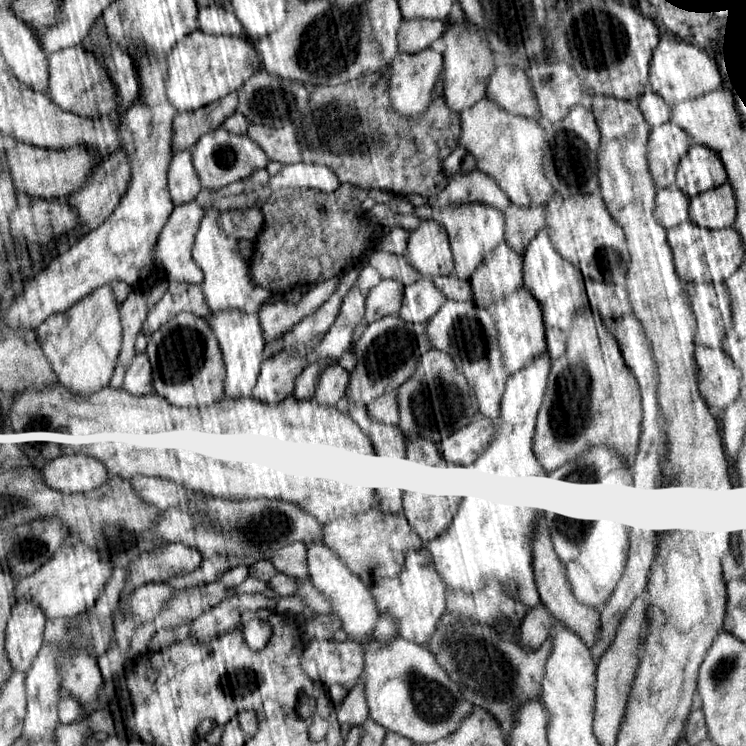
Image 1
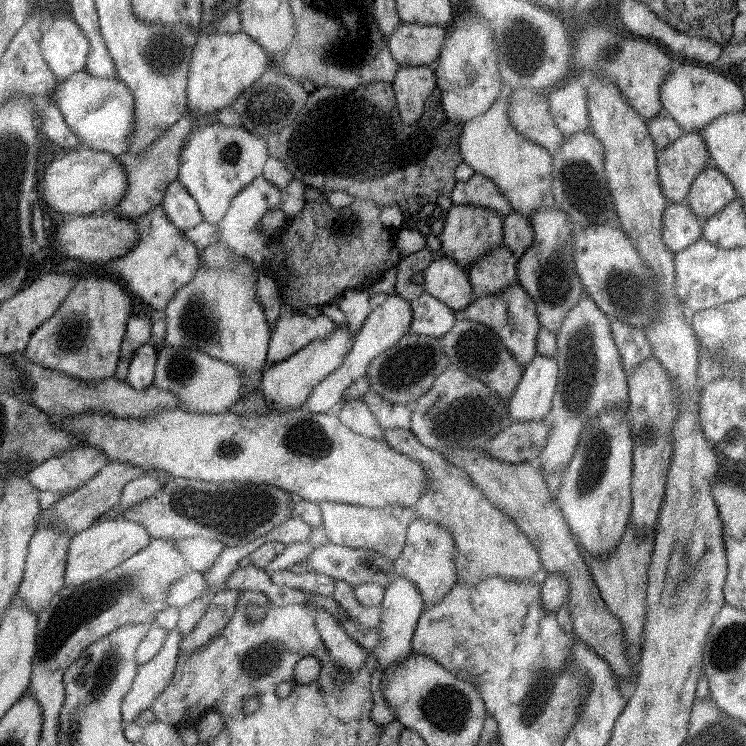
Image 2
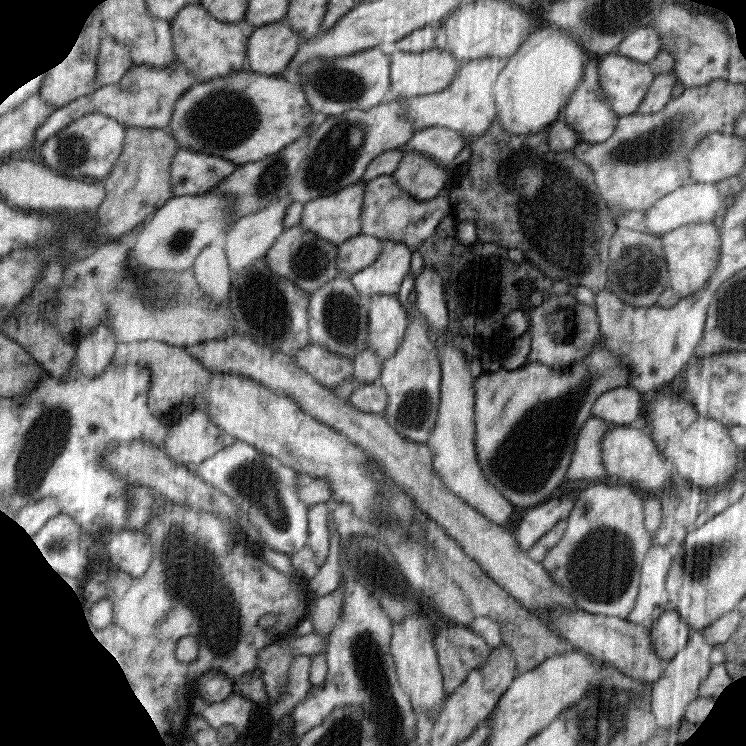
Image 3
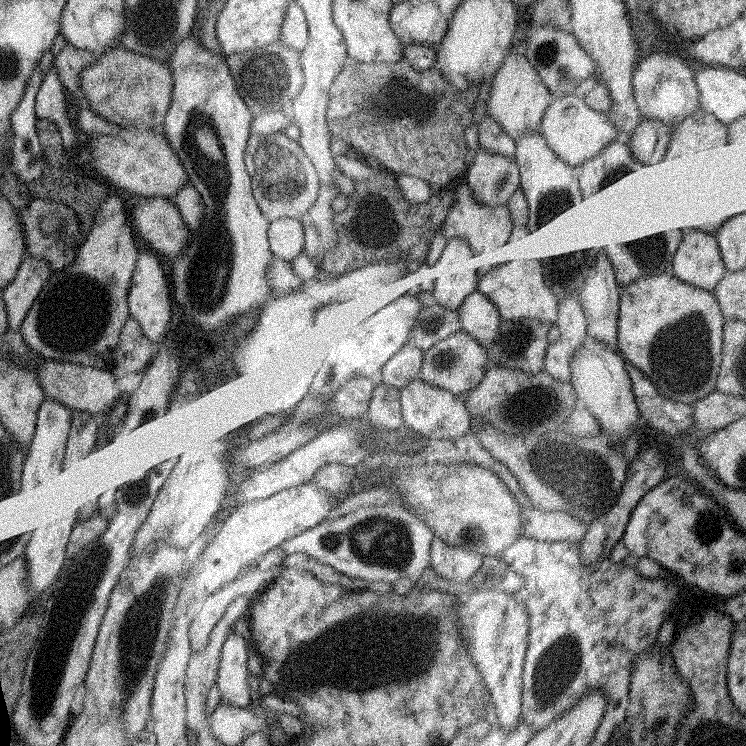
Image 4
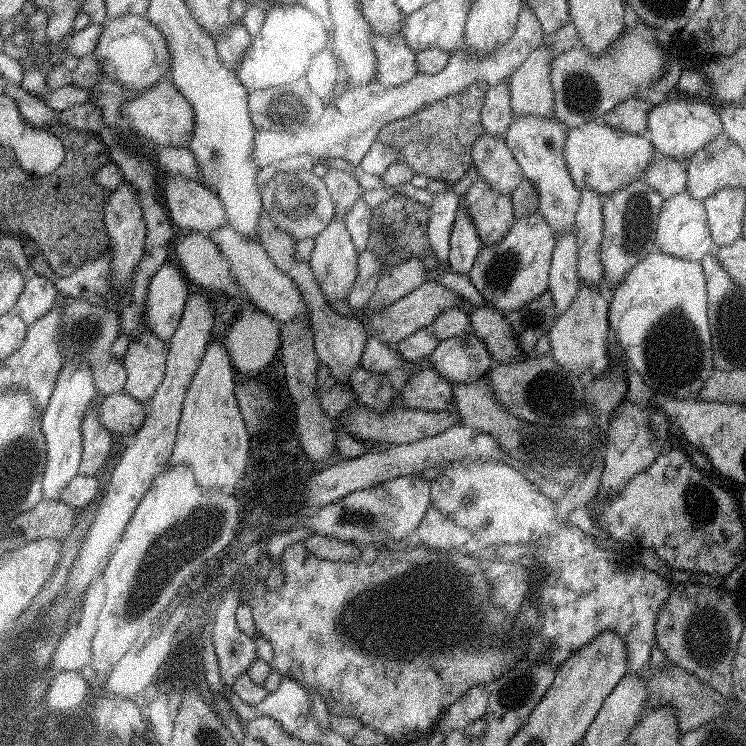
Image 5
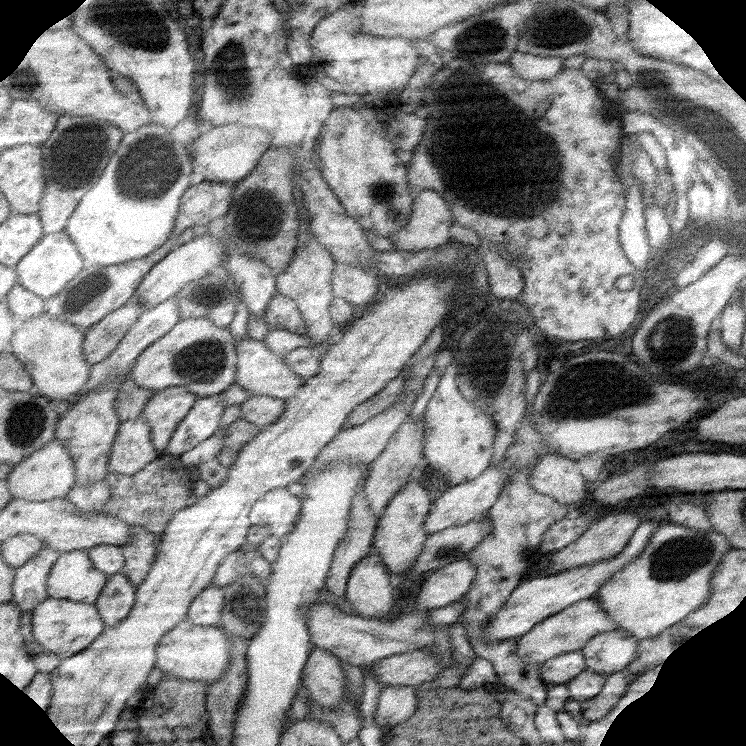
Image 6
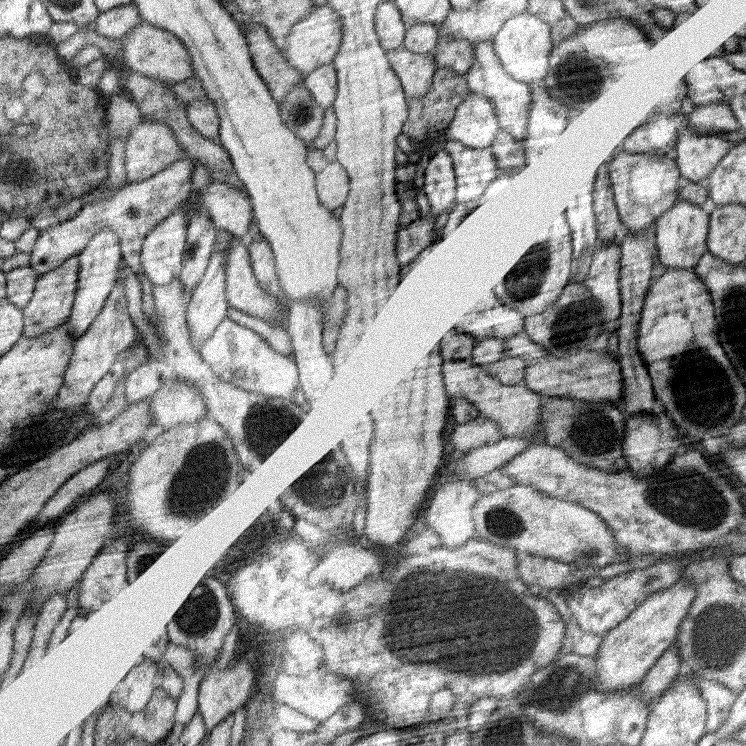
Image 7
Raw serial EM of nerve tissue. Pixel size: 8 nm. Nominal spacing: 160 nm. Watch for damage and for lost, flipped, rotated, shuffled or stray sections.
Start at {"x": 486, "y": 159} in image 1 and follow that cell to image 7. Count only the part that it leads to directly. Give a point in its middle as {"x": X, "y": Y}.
{"x": 524, "y": 47}

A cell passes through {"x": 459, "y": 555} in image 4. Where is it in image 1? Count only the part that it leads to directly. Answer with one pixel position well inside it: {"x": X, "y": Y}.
{"x": 417, "y": 595}

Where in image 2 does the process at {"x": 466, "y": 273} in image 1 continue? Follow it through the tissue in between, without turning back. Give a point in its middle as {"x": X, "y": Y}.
{"x": 470, "y": 232}

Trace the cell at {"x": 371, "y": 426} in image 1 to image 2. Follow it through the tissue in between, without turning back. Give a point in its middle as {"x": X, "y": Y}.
{"x": 356, "y": 415}

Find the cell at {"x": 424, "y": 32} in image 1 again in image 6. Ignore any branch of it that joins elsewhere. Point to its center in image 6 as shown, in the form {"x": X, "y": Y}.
{"x": 73, "y": 575}

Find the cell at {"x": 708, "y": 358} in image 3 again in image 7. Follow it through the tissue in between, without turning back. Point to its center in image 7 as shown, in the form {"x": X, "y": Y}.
{"x": 203, "y": 113}

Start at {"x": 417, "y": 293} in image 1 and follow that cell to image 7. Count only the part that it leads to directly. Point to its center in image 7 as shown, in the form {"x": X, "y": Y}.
{"x": 440, "y": 184}

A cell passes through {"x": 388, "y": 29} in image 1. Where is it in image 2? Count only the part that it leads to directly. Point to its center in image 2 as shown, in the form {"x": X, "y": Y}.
{"x": 384, "y": 9}

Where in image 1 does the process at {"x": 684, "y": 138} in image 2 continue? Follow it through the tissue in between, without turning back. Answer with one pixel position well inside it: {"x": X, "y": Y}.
{"x": 669, "y": 144}

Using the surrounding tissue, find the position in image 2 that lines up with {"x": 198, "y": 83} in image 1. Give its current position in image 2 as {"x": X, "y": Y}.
{"x": 197, "y": 94}

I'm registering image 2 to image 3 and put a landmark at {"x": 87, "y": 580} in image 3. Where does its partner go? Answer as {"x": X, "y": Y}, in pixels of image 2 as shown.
{"x": 413, "y": 723}

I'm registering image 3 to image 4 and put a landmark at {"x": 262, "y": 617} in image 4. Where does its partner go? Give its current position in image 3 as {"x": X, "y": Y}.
{"x": 278, "y": 616}

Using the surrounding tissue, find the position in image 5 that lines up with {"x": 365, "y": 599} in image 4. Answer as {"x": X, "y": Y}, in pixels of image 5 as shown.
{"x": 356, "y": 581}

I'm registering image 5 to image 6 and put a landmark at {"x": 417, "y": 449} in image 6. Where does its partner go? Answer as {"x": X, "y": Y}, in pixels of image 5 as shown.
{"x": 289, "y": 349}

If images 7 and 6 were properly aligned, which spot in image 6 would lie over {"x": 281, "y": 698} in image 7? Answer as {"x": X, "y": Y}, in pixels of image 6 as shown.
{"x": 665, "y": 211}

